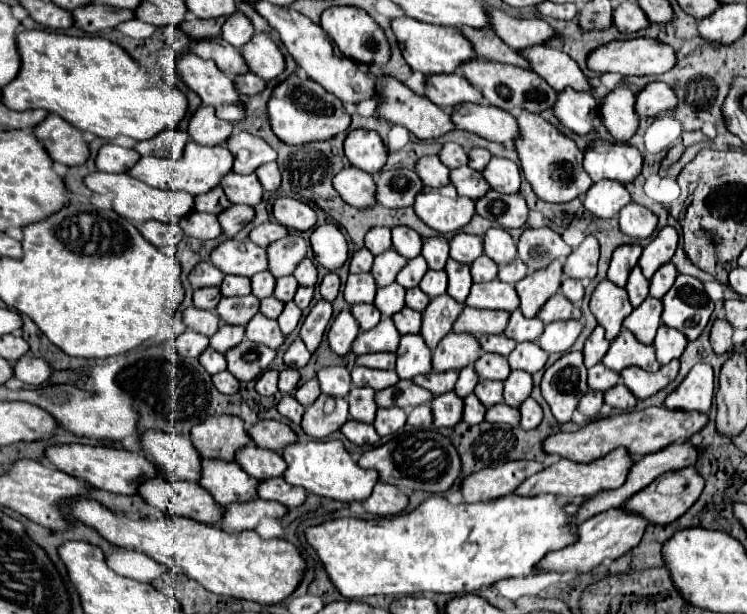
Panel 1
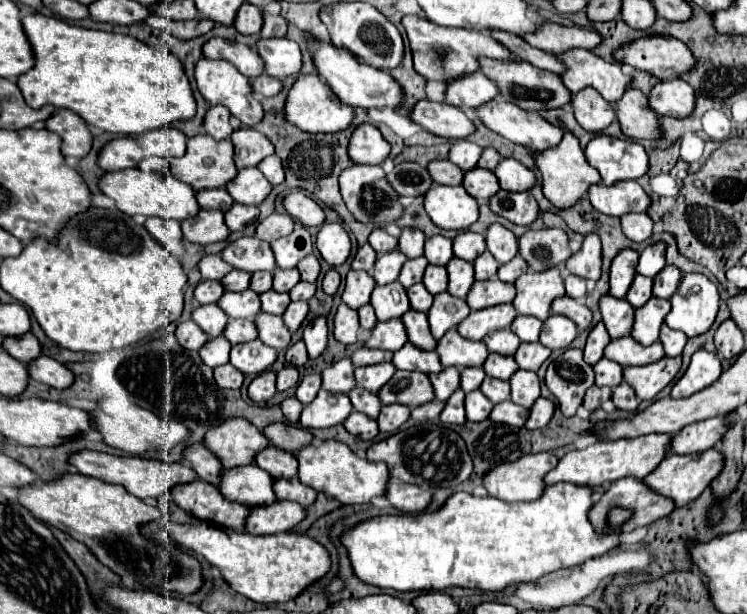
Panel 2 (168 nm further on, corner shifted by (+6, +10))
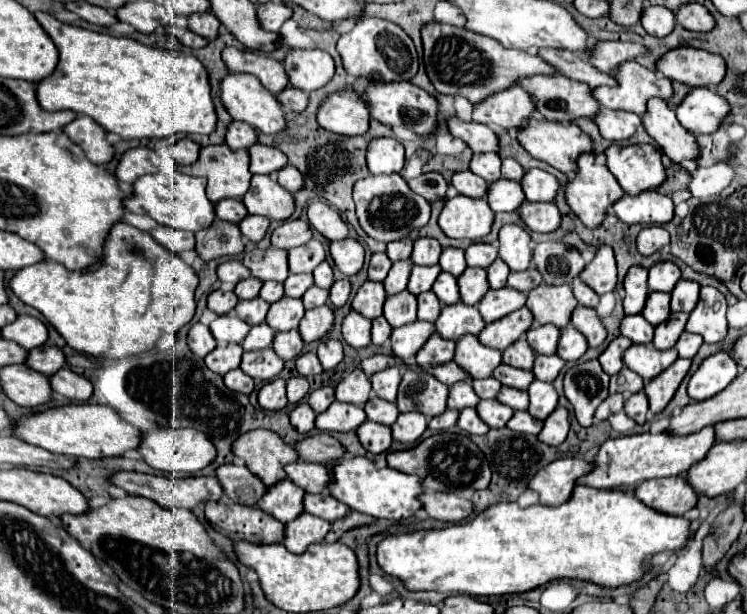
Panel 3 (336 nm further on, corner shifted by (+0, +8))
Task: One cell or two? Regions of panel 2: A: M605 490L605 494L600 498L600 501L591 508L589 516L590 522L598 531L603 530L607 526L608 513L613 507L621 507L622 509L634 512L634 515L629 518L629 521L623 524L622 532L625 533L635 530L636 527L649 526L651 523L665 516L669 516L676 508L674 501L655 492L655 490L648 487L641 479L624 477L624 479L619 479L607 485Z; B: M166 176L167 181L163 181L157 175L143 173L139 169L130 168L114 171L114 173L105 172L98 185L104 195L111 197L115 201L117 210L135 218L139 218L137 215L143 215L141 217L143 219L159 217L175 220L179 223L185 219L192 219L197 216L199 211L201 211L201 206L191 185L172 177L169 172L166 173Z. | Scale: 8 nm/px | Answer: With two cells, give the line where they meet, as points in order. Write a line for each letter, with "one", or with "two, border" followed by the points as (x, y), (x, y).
A: one
B: one

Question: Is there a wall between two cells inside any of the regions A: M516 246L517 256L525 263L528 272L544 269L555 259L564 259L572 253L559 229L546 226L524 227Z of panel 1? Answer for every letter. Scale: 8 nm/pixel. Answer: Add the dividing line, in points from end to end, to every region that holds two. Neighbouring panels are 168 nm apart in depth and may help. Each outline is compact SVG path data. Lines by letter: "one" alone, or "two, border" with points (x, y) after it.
A: one

